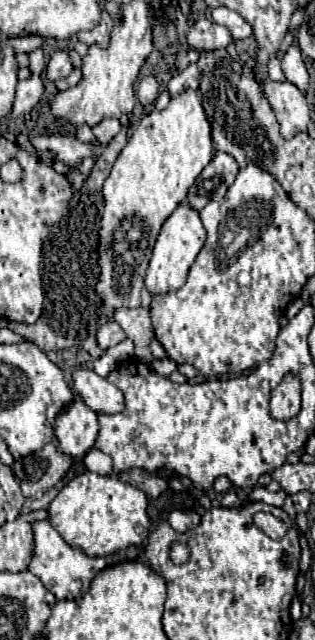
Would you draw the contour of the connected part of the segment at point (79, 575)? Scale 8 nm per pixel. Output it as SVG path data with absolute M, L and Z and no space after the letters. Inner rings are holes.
M34 521L32 523L32 531L34 531L34 551L32 551L32 561L28 565L28 571L34 573L42 585L56 595L56 599L80 599L88 587L90 581L94 579L94 575L98 571L102 571L106 565L124 561L124 559L136 559L140 549L138 547L130 547L126 551L120 551L116 555L108 555L108 557L88 557L84 555L80 549L72 549L60 535L56 529L52 529L52 525L48 521Z

